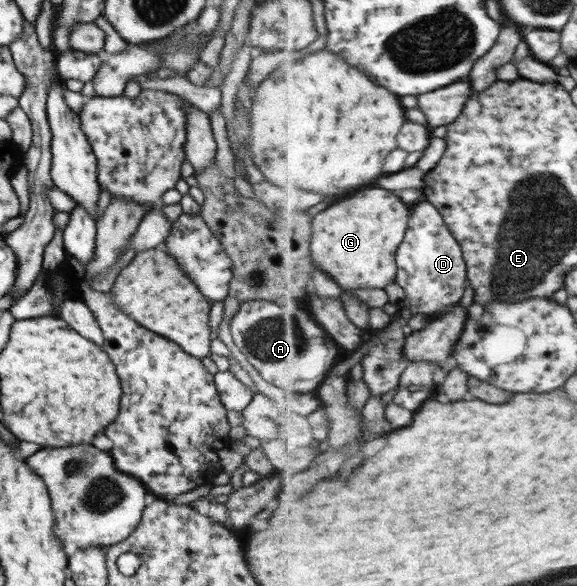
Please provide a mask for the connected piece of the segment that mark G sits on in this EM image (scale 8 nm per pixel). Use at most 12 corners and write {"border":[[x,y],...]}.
{"border":[[367,188],[313,216],[315,265],[346,290],[396,283],[413,206]]}

